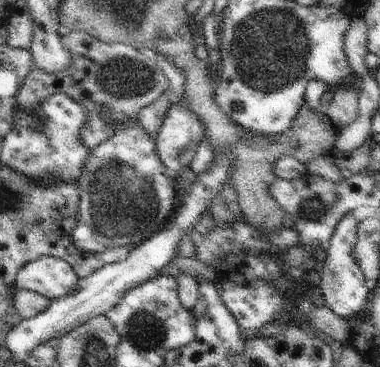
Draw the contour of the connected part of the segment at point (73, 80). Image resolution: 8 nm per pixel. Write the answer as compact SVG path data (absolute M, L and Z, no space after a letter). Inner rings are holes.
M80 31L68 33L62 37L63 45L70 51L71 67L65 71L48 74L43 73L36 65L29 77L25 80L25 84L18 91L17 105L22 112L28 111L34 114L43 103L51 96L57 94L68 95L68 98L74 99L79 105L82 105L87 110L87 121L81 128L81 143L85 145L88 150L95 149L96 146L101 145L102 142L110 138L116 130L125 130L126 125L123 121L126 118L134 118L138 120L140 111L153 103L160 95L163 95L169 89L169 83L159 65L152 57L148 57L147 53L136 49L136 47L129 44L114 43L108 44L89 34ZM108 105L117 119L117 125L112 126L108 124L101 117L101 109L108 108Z

